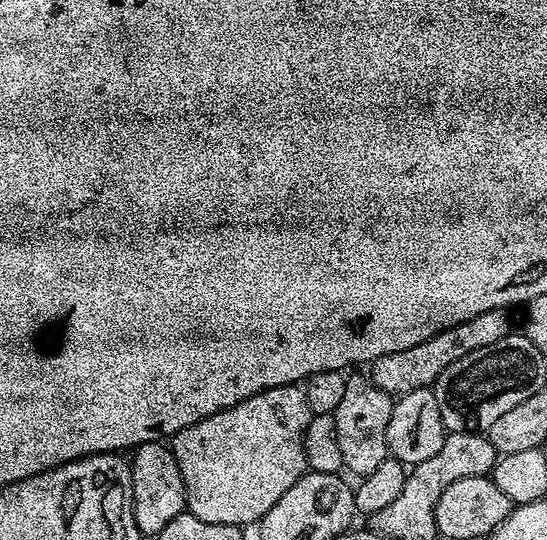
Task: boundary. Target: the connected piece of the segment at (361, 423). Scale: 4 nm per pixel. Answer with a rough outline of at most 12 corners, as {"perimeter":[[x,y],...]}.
{"perimeter":[[345,378],[331,414],[343,463],[365,478],[390,456],[394,398]]}

